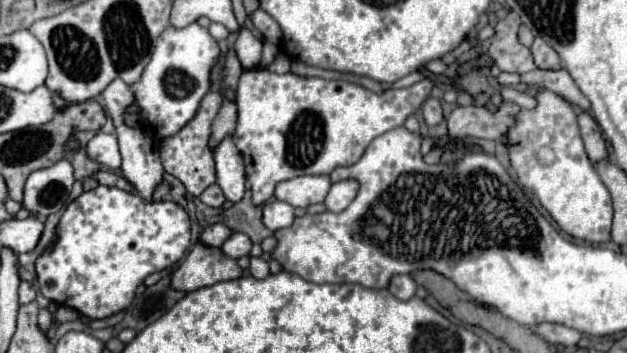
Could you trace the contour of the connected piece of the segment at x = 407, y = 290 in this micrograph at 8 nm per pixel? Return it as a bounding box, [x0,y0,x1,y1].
[388,274,416,300]

